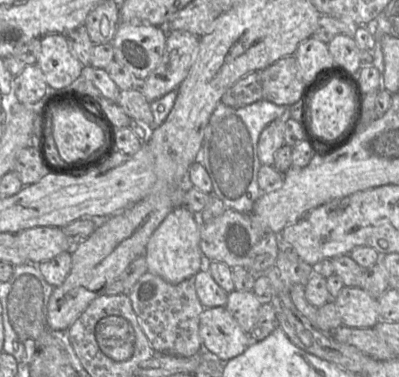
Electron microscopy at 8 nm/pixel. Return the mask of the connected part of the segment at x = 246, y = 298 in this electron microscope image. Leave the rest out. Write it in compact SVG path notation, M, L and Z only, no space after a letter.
M234 290L228 294L225 307L237 320L243 331L249 334L258 319L261 305L253 290Z

